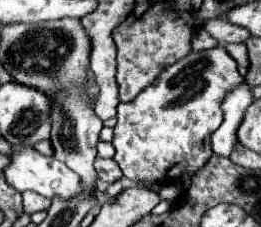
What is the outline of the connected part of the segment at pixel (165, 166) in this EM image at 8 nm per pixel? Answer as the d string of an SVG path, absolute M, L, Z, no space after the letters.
M224 46L192 52L160 72L132 102L118 106L112 144L122 174L132 182L166 182L168 172L176 180L184 170L200 170L212 156L210 136L222 124L220 102L240 80L238 64Z

